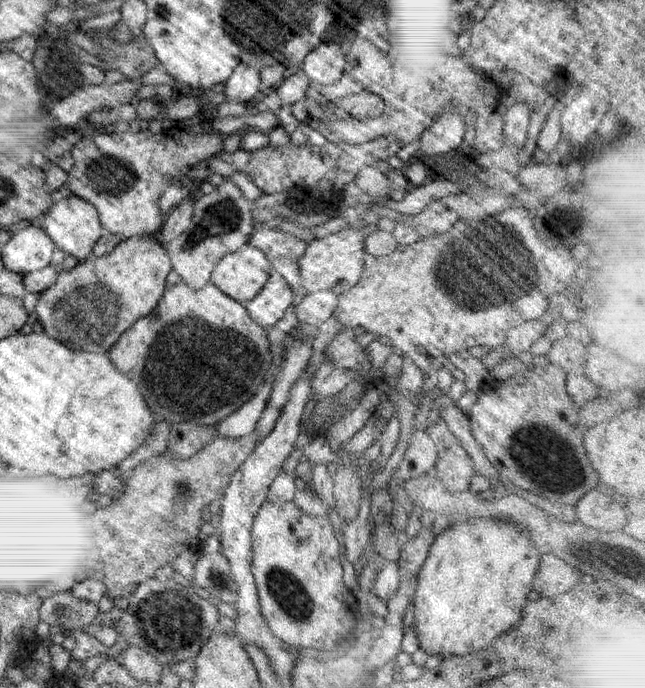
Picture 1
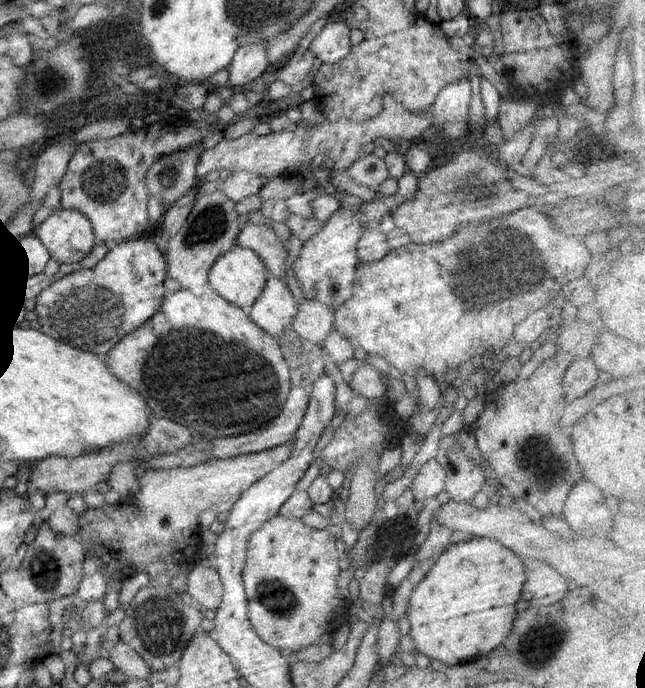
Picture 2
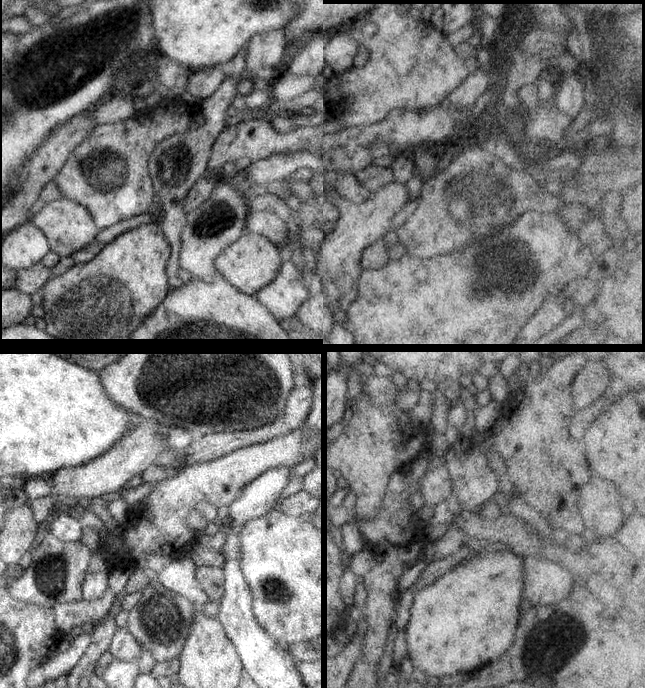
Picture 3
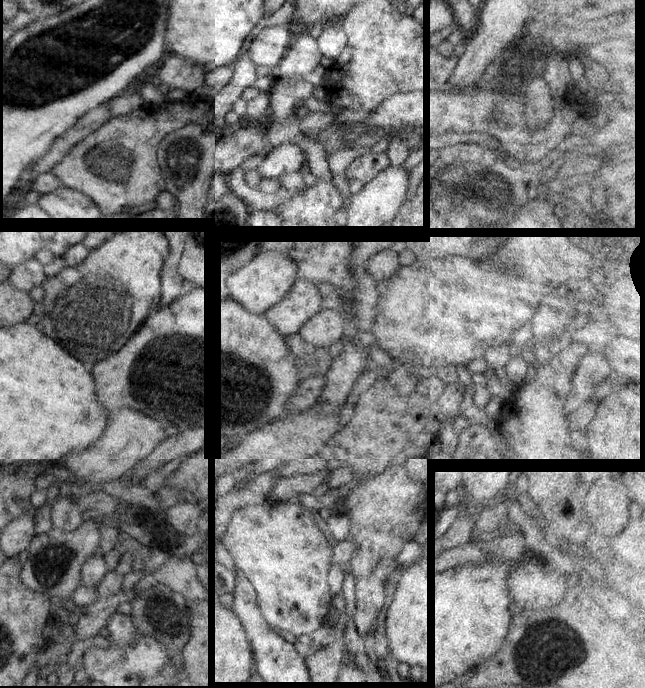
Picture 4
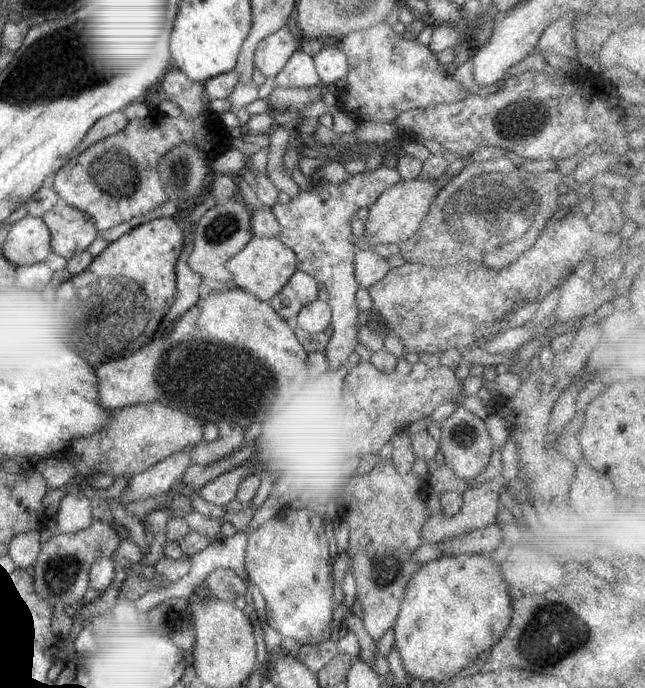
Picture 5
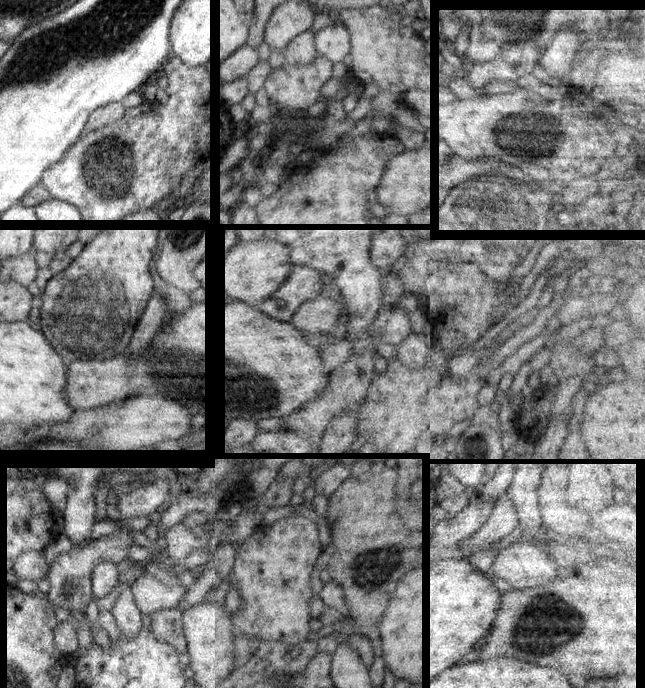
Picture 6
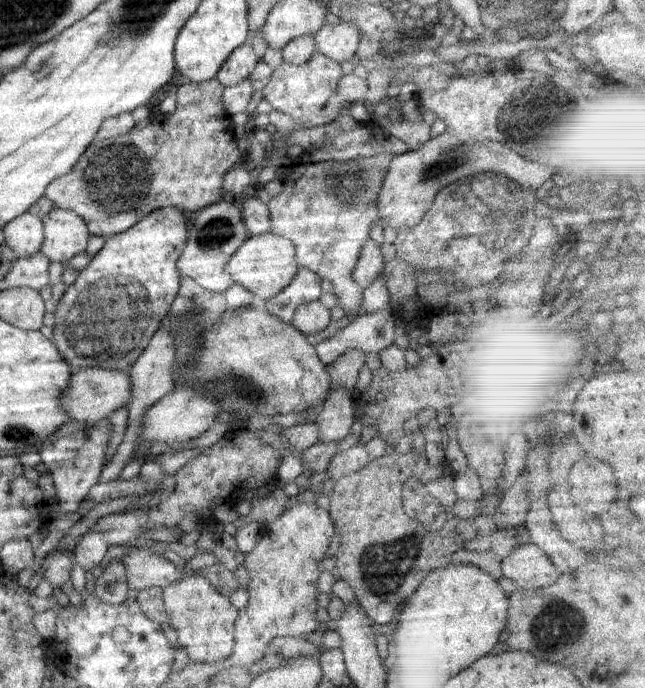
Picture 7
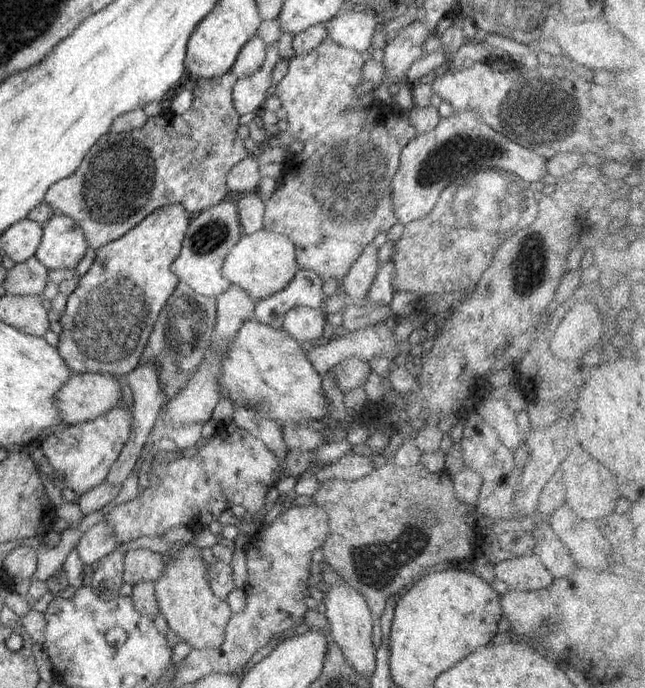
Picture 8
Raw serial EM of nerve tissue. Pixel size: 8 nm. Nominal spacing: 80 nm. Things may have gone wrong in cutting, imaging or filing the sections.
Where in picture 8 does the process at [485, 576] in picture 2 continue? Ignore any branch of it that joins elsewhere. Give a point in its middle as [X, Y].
[452, 611]

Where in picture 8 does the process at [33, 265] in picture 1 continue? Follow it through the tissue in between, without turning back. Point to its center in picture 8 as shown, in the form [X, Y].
[21, 241]

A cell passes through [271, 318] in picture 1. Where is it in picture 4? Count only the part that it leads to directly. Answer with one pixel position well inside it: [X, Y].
[303, 302]

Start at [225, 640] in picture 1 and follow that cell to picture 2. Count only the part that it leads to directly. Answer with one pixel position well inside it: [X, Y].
[209, 684]

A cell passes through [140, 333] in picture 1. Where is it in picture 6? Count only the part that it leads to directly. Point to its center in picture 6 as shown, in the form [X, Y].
[237, 364]

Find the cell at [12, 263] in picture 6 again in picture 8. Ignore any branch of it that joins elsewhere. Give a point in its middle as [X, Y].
[28, 278]

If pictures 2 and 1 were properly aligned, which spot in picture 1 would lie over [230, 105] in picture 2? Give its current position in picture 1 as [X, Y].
[236, 113]

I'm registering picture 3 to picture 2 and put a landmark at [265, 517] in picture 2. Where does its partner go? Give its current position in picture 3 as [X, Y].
[263, 512]

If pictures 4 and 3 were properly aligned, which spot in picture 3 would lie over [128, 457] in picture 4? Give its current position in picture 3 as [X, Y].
[140, 460]

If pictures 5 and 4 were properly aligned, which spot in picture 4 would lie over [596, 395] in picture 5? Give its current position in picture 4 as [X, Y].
[598, 394]

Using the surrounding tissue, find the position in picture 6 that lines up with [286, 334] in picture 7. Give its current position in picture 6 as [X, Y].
[287, 335]

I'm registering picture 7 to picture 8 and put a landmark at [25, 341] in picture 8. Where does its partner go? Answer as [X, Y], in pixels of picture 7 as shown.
[21, 337]

